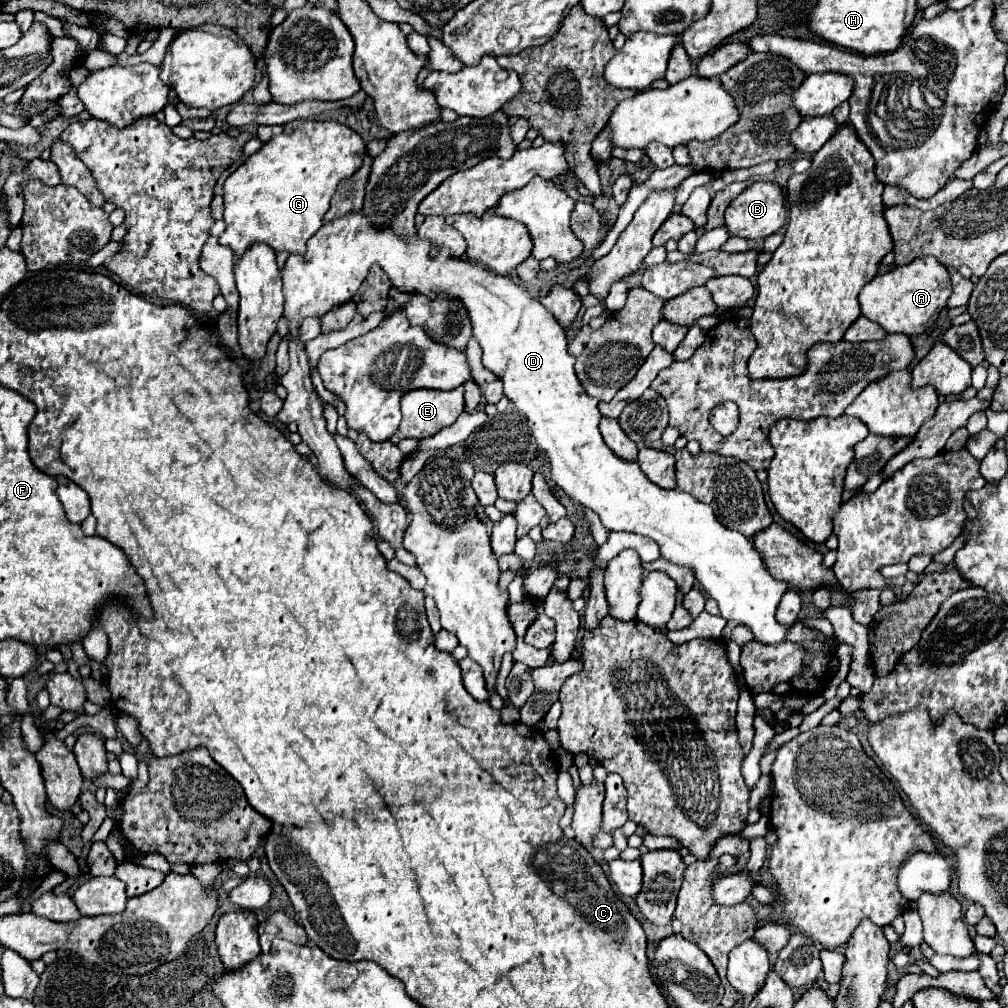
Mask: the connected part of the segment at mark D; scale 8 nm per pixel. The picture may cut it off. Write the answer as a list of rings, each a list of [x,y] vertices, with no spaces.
[[[360,212],[324,224],[306,242],[306,252],[290,254],[282,268],[286,296],[284,318],[288,324],[300,324],[310,316],[320,318],[332,308],[346,304],[374,262],[382,266],[402,292],[416,290],[426,296],[442,292],[460,298],[470,312],[474,338],[484,350],[484,366],[504,382],[504,396],[526,416],[536,444],[550,460],[554,484],[570,498],[594,510],[608,530],[648,536],[658,542],[662,558],[694,570],[702,590],[718,602],[720,616],[748,626],[756,642],[786,642],[792,626],[780,624],[776,610],[788,586],[768,574],[762,558],[754,552],[752,540],[722,526],[710,506],[686,492],[652,484],[640,470],[636,458],[624,460],[614,456],[600,438],[598,400],[582,392],[574,372],[574,356],[568,354],[566,334],[540,300],[532,300],[530,294],[508,276],[498,276],[480,264],[454,258],[446,248],[432,258],[430,248],[430,242],[418,238],[404,242],[388,230],[376,230]]]

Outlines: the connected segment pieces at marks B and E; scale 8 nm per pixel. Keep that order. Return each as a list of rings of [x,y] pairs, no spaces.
[[[754,182],[726,208],[726,228],[732,236],[762,240],[786,224],[786,210],[788,202],[784,198],[782,186],[774,182]]]
[[[456,388],[450,392],[440,392],[440,390],[414,390],[414,392],[406,392],[406,396],[402,396],[402,424],[398,428],[398,432],[390,438],[390,442],[398,444],[398,440],[402,438],[426,438],[426,436],[434,436],[436,432],[440,432],[446,426],[452,426],[456,422],[456,418],[464,412],[464,388]]]

